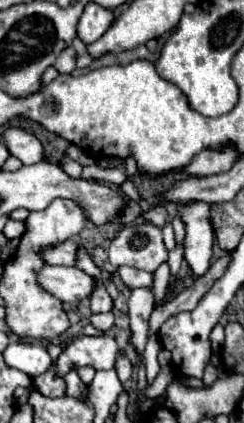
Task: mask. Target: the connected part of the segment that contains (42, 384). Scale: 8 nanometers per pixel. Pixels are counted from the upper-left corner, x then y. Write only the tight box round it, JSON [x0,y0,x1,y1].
[33,364,67,398]

